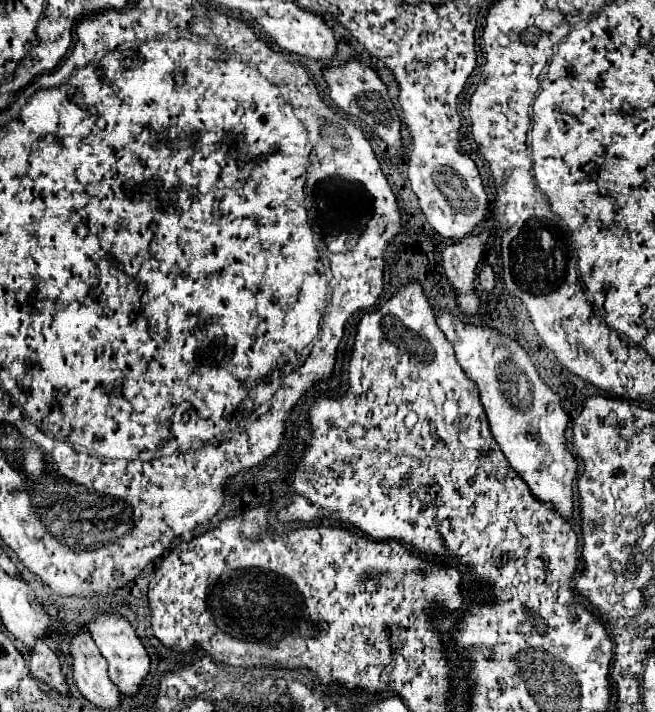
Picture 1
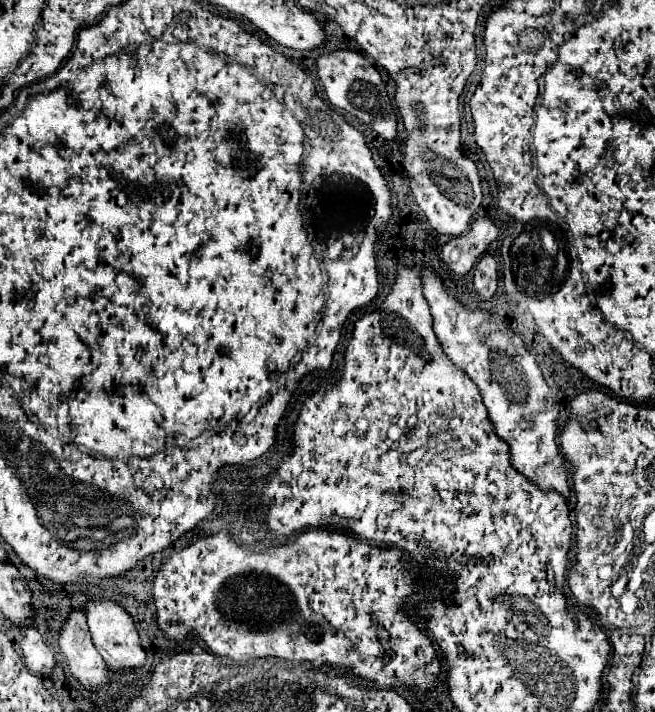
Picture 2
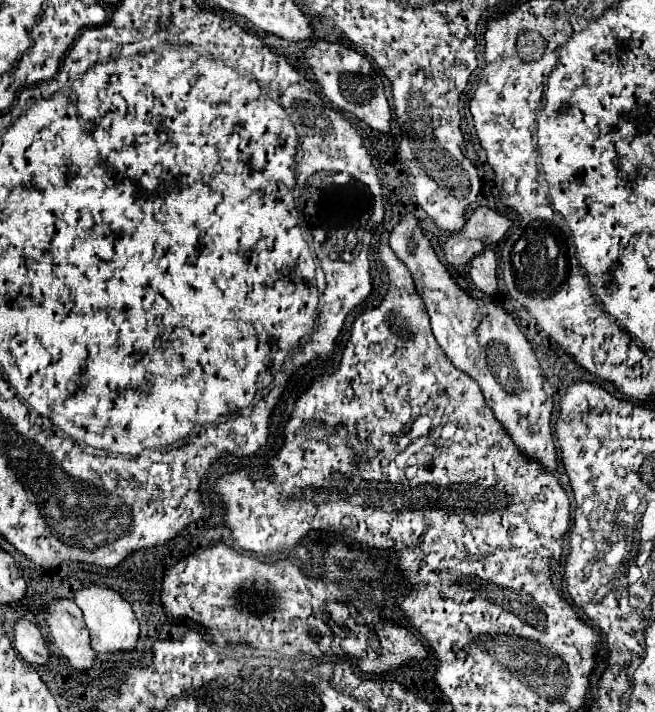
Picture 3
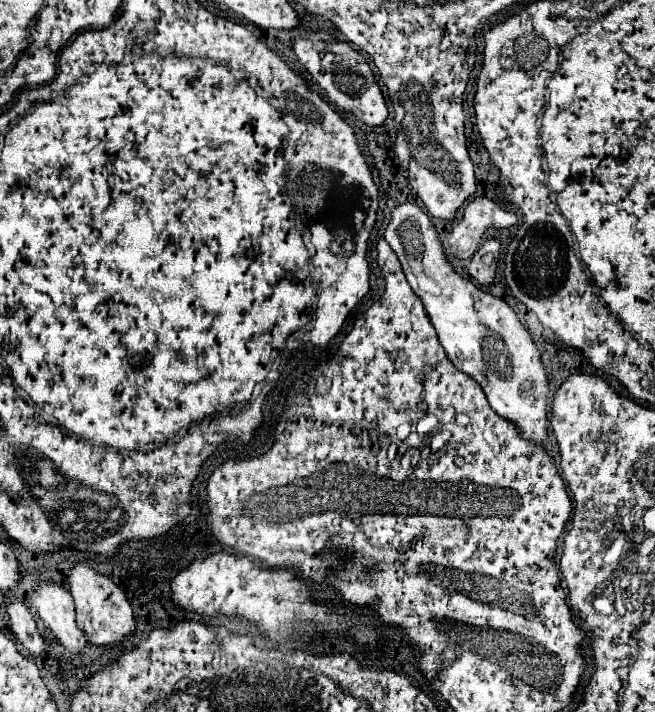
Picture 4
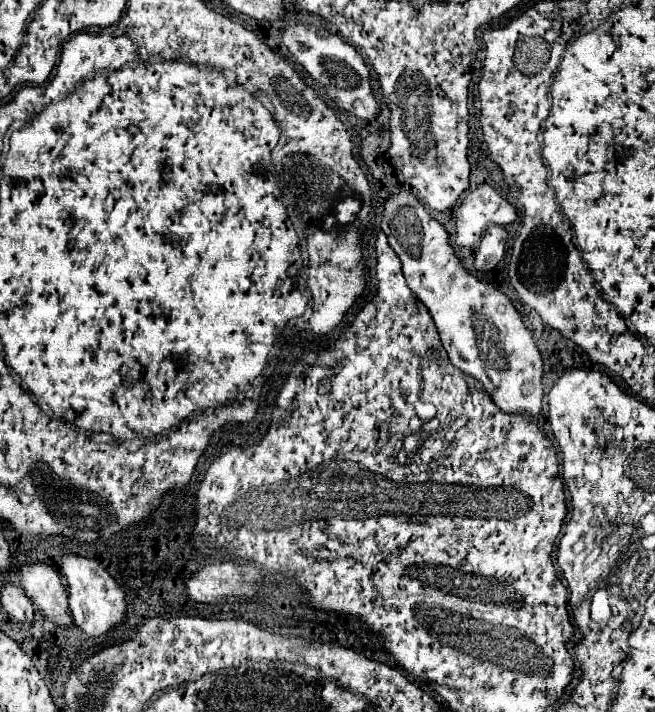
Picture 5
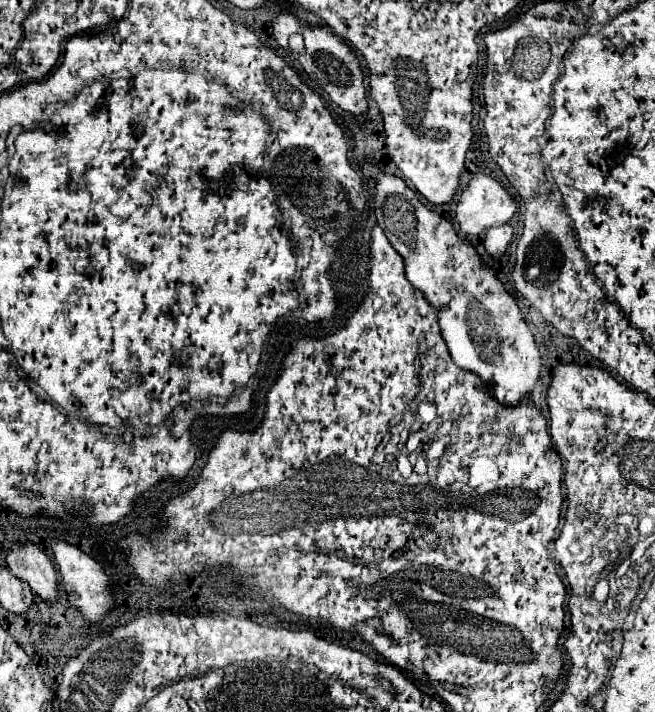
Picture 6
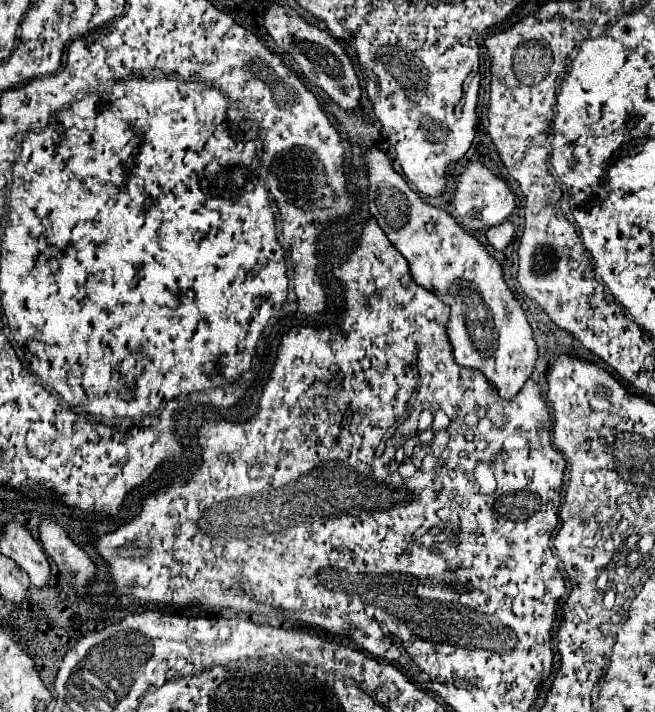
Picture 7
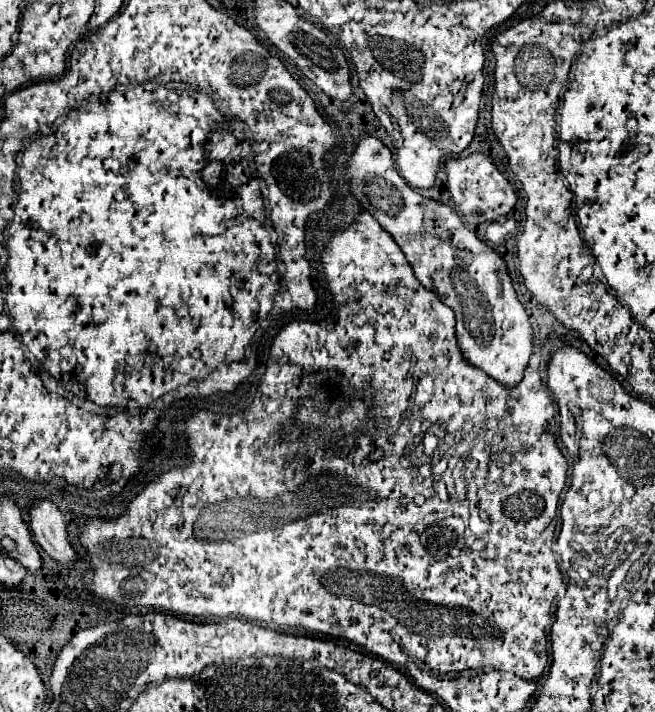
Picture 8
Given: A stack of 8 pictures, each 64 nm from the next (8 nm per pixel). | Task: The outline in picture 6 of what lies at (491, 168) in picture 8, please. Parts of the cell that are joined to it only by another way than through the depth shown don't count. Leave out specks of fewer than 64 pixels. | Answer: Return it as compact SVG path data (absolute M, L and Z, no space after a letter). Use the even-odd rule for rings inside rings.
M472 174L470 184L466 190L462 190L460 202L456 206L456 220L460 226L460 234L466 236L466 240L478 240L484 234L484 230L488 230L490 226L508 224L514 212L516 212L516 202L494 178L484 174Z

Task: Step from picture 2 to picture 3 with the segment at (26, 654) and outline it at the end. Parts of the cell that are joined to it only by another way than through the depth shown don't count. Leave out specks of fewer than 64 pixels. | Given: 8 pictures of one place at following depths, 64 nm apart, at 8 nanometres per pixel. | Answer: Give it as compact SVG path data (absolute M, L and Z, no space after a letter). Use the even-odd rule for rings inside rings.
M22 614L18 616L18 622L16 622L16 642L14 642L14 646L28 664L34 664L34 668L46 666L48 660L50 660L46 640L42 638L40 630L30 620L26 620Z

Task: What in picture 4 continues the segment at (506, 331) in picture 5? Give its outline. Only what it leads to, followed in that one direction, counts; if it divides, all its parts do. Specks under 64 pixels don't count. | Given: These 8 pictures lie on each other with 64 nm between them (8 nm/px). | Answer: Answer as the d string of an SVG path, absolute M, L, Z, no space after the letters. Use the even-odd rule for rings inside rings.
M406 202L392 212L384 238L402 262L412 290L424 302L436 336L450 362L482 386L492 410L512 422L524 440L546 446L548 380L540 362L540 352L514 310L502 298L488 294L452 270L430 218L416 204ZM422 282L434 282L436 290L424 290Z

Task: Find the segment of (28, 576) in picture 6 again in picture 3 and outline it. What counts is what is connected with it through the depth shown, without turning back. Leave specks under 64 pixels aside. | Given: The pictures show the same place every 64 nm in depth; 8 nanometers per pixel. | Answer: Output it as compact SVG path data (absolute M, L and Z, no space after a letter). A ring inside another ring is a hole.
M56 600L44 610L46 624L60 652L76 672L90 672L98 654L90 646L90 636L80 608L72 600Z

